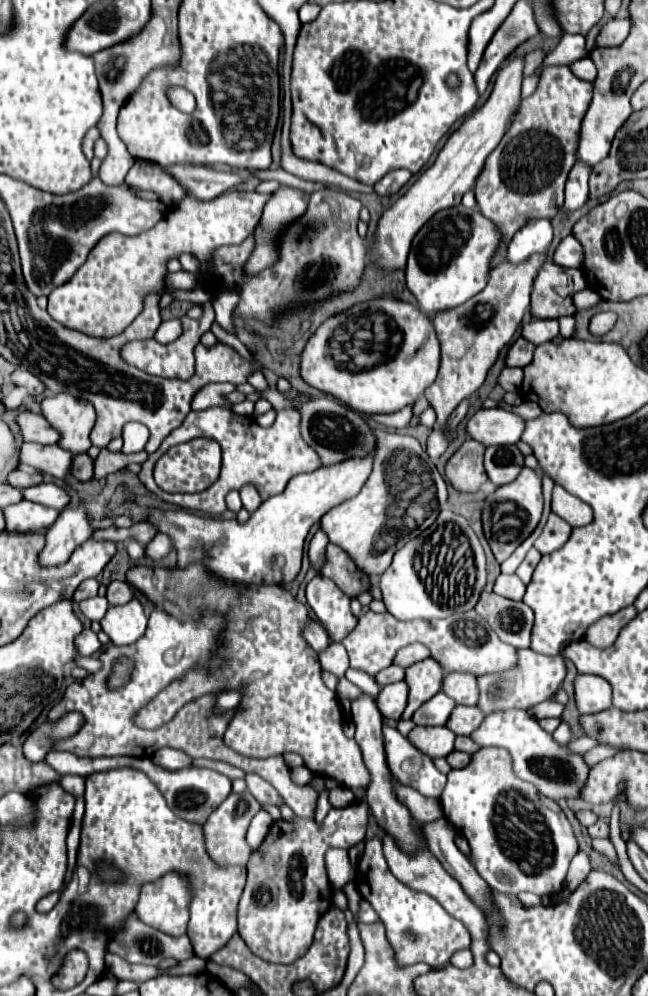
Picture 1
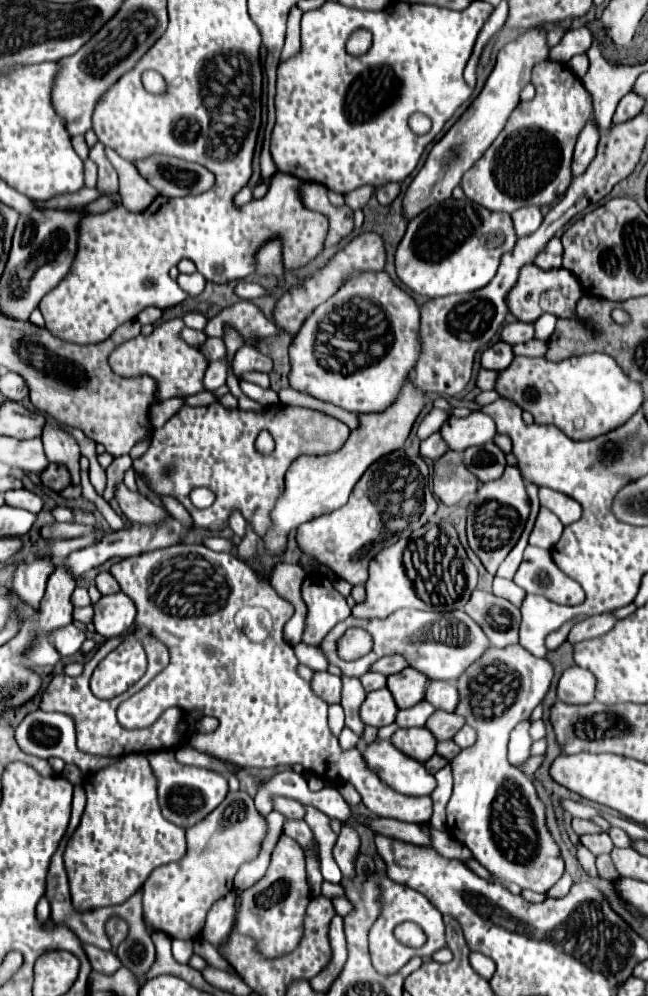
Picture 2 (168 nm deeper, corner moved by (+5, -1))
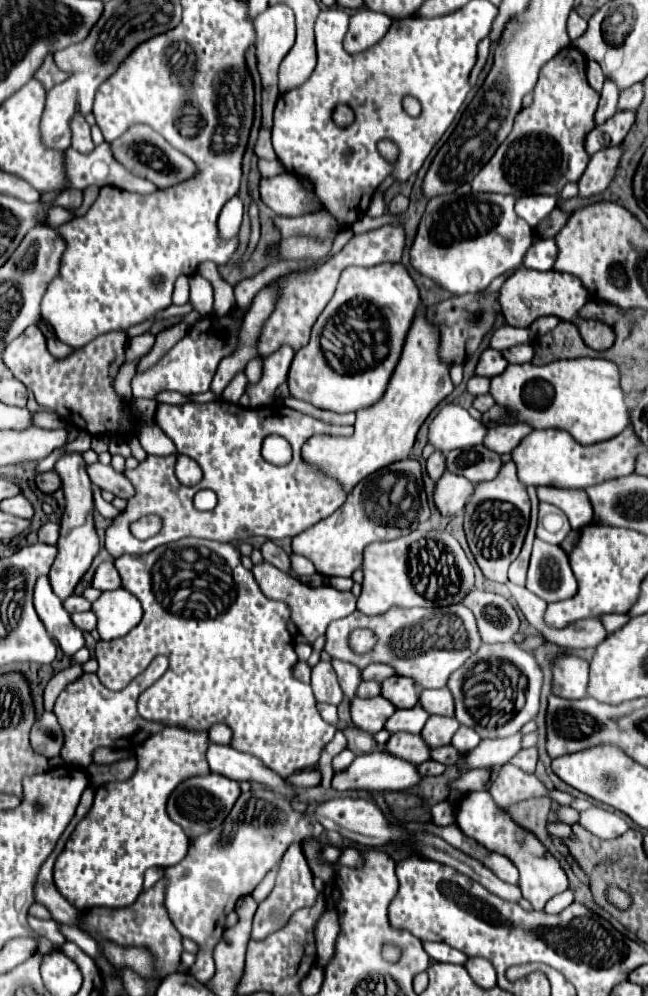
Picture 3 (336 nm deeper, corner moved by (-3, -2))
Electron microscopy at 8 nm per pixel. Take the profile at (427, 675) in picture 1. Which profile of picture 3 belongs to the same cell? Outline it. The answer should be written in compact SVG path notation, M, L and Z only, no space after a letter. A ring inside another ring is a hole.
M393 675L381 683L383 697L389 699L397 709L411 709L419 703L419 689L411 677Z

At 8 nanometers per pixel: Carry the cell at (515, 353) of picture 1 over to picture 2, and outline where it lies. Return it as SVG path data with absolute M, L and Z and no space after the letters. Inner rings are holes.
M495 342L481 354L481 366L487 370L501 372L511 364L511 360L513 360L513 352L511 346L507 346L505 342Z

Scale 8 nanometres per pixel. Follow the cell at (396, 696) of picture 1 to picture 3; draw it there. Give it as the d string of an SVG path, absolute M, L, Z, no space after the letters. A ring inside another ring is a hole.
M383 695L373 697L373 699L353 699L351 703L351 719L355 727L367 731L367 733L377 733L385 727L385 721L395 713L395 705L389 703Z

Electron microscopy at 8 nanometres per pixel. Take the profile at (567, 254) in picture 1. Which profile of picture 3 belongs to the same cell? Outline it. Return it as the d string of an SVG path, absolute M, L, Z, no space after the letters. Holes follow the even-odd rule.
M551 237L551 239L537 239L537 241L529 247L523 263L525 263L525 267L529 267L529 269L551 271L553 265L555 265L555 261L557 261L557 255L559 255L559 251L557 251L557 243L555 243L553 237Z

